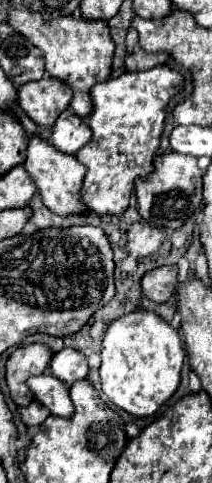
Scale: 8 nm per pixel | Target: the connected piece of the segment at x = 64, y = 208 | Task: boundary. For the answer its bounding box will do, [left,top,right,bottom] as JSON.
[21,135,87,215]

